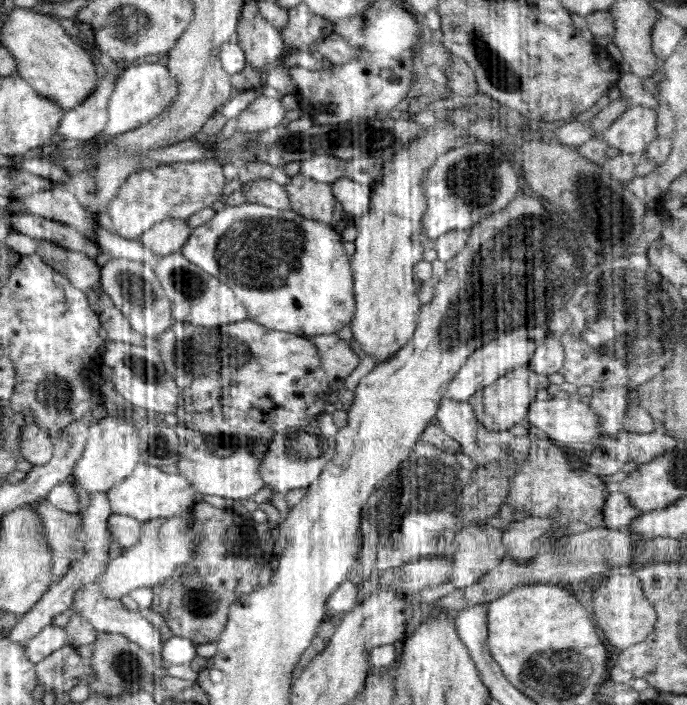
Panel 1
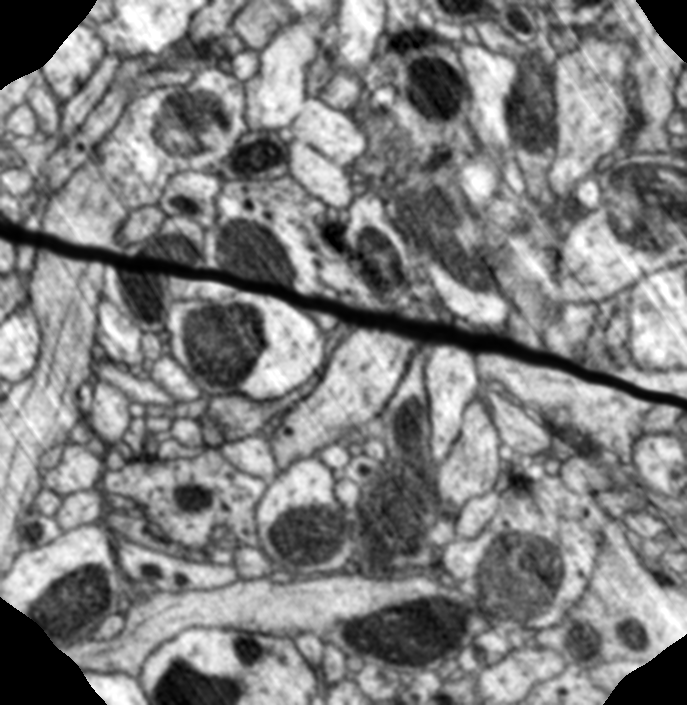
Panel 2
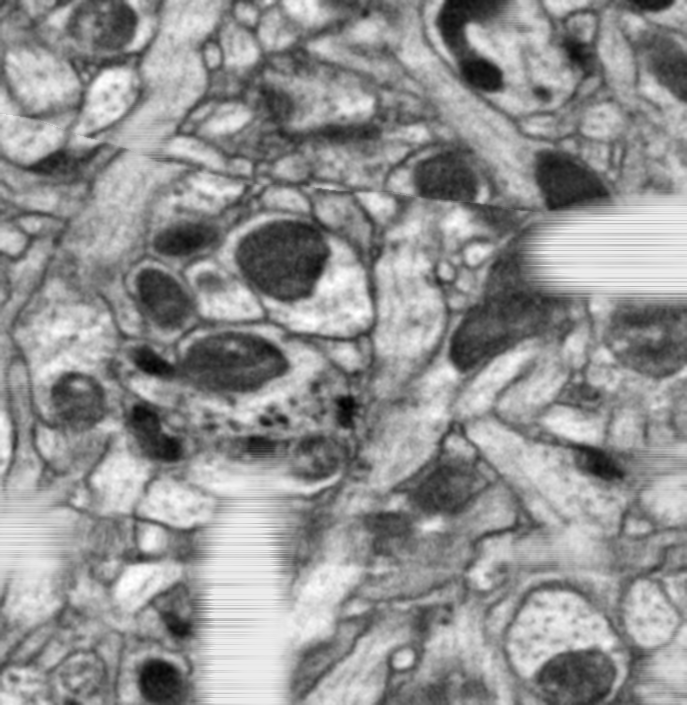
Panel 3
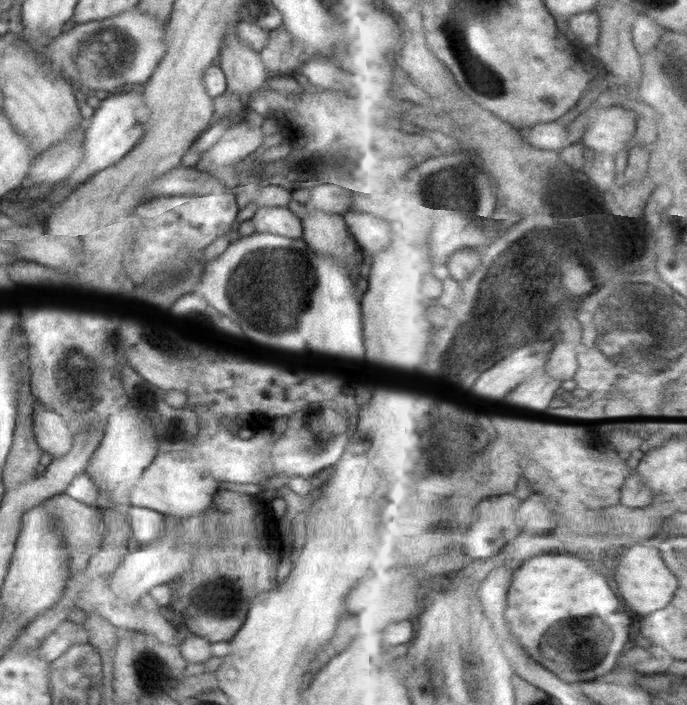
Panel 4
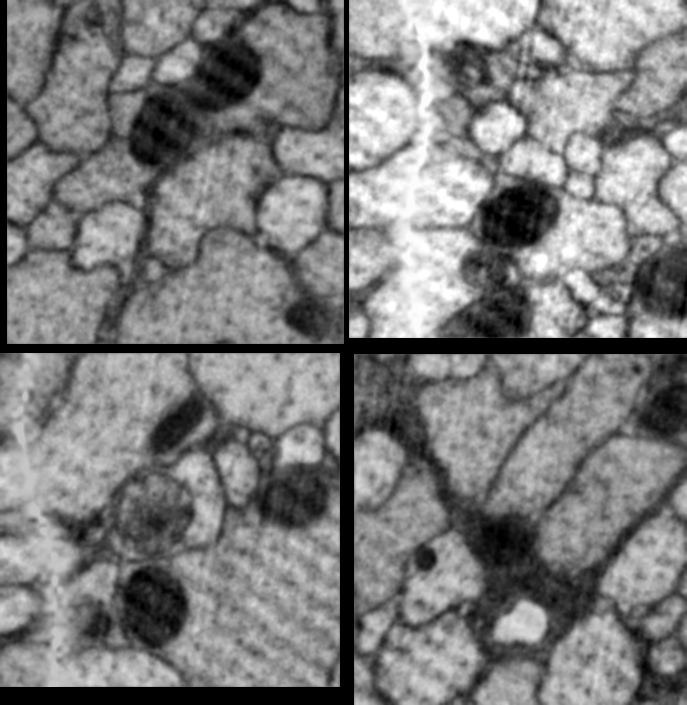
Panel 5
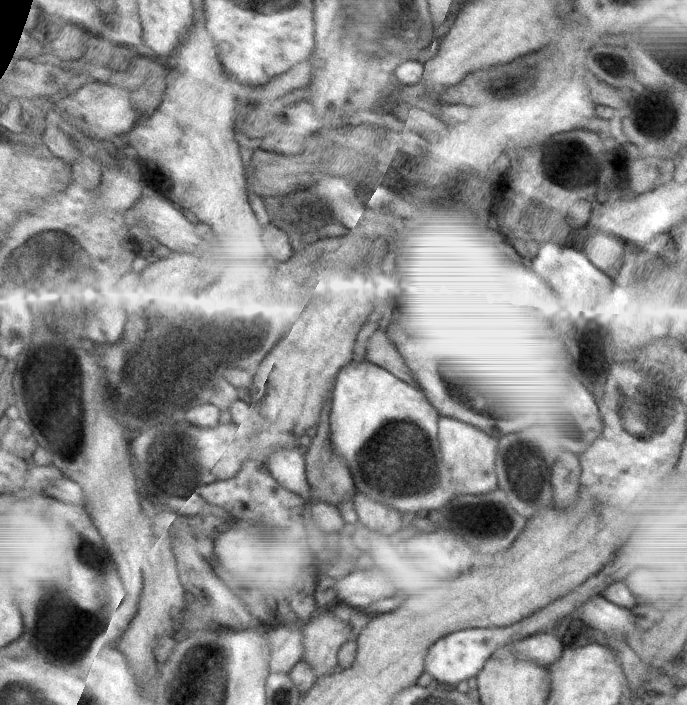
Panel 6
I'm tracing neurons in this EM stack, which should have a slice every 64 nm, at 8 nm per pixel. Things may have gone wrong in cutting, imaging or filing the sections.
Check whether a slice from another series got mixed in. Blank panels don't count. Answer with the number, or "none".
5

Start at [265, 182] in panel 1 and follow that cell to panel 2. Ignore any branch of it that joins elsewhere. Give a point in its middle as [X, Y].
[166, 369]

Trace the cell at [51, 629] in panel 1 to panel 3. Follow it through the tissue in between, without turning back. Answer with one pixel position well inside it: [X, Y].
[58, 648]

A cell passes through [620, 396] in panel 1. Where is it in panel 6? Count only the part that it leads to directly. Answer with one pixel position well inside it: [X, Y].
[120, 192]

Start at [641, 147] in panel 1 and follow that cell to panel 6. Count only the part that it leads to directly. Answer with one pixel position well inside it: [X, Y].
[4, 471]

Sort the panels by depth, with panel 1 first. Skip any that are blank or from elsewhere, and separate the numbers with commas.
1, 4, 3, 6, 2

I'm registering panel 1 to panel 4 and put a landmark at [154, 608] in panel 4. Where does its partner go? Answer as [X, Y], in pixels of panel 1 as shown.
[135, 612]

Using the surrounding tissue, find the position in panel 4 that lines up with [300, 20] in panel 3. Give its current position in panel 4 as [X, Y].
[304, 45]

